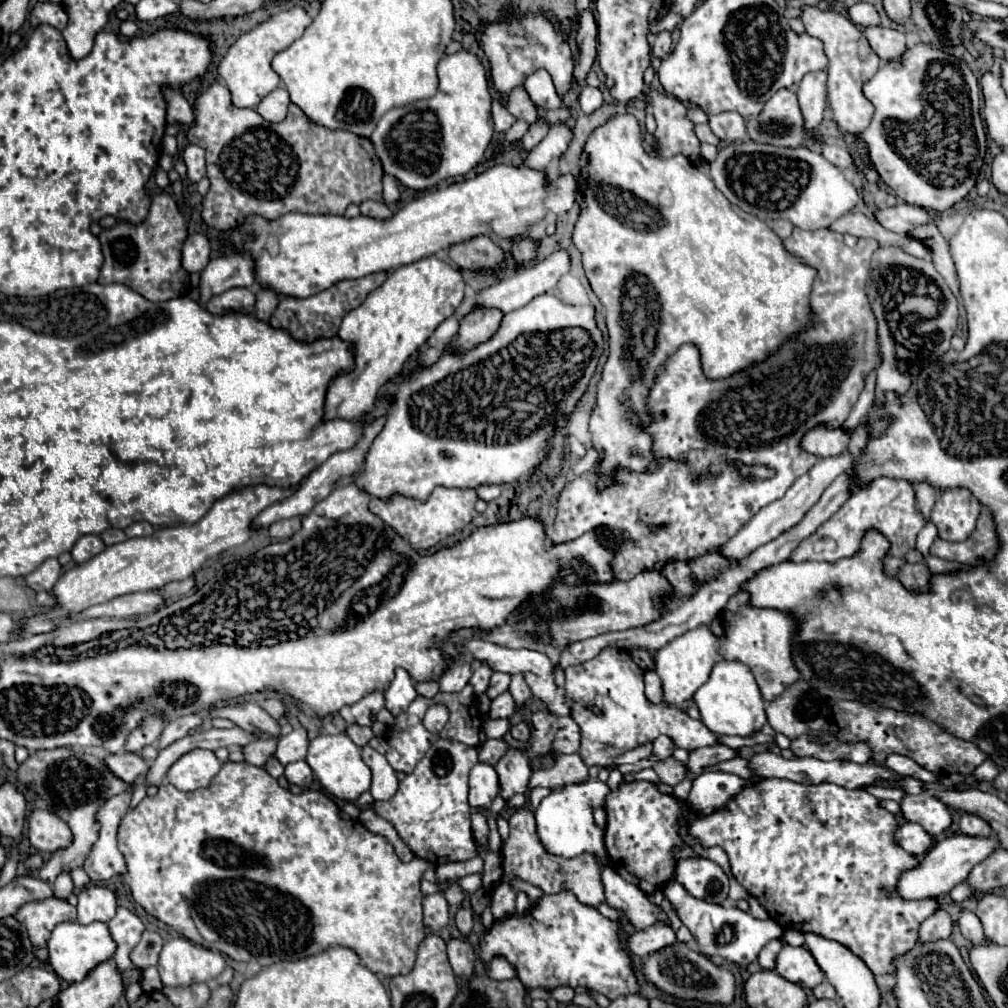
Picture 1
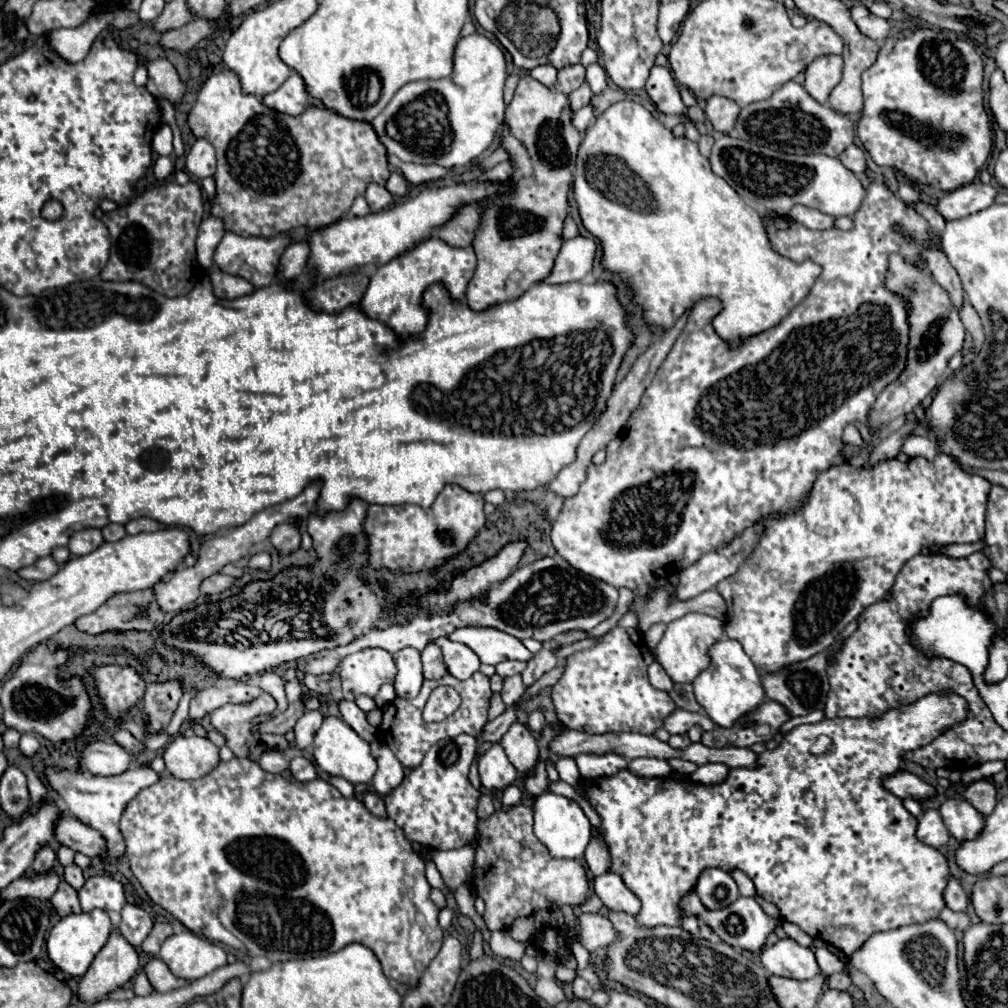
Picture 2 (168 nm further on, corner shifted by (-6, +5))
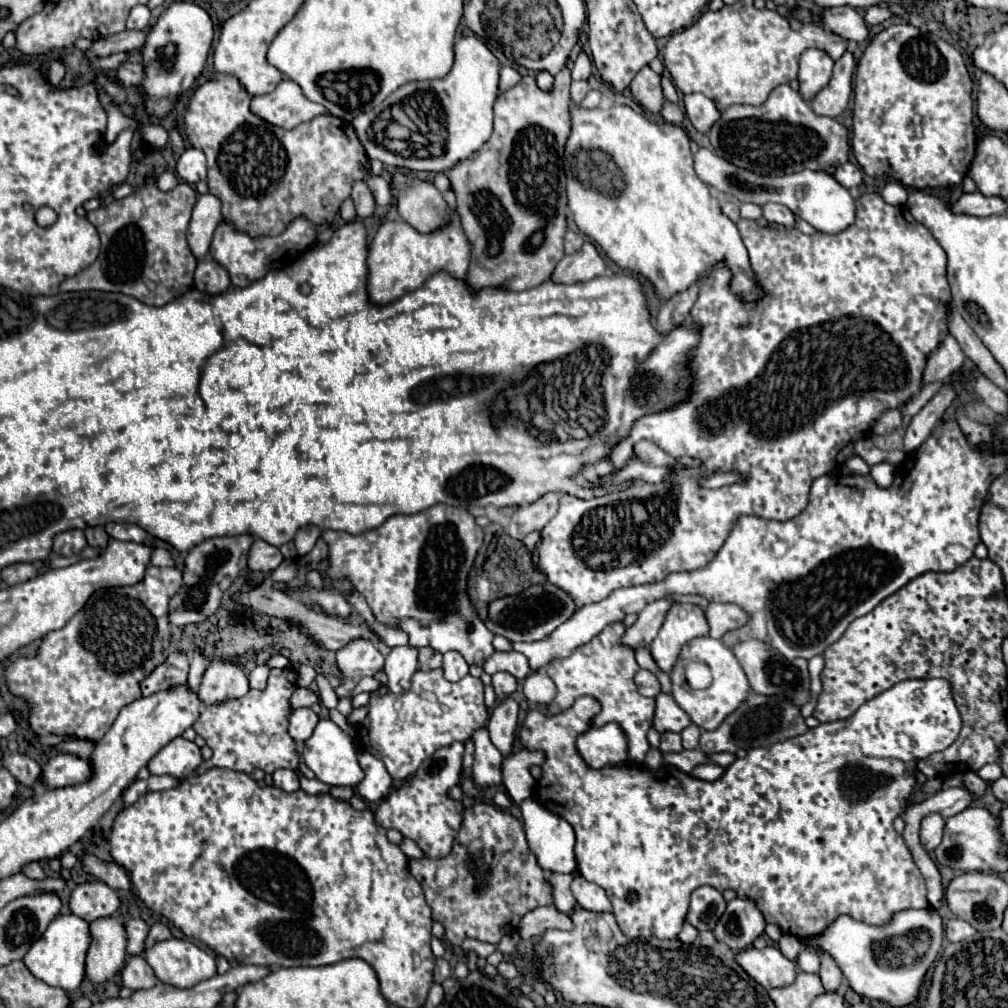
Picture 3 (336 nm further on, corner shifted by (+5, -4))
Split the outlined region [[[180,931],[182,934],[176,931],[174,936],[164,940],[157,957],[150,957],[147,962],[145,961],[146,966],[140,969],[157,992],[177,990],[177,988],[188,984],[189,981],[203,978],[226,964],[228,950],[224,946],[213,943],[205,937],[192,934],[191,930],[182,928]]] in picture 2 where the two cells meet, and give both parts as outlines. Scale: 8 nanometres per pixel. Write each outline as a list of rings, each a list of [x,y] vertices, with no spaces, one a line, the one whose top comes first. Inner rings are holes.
[[[182,928],[162,943],[160,957],[170,968],[172,974],[187,981],[198,980],[215,972],[226,964],[228,950],[219,943],[213,943],[205,937],[192,934]]]
[[[150,957],[147,962],[145,961],[145,965],[140,970],[148,977],[150,985],[157,992],[170,992],[189,983],[184,978],[179,978],[172,974],[170,968],[160,957]]]

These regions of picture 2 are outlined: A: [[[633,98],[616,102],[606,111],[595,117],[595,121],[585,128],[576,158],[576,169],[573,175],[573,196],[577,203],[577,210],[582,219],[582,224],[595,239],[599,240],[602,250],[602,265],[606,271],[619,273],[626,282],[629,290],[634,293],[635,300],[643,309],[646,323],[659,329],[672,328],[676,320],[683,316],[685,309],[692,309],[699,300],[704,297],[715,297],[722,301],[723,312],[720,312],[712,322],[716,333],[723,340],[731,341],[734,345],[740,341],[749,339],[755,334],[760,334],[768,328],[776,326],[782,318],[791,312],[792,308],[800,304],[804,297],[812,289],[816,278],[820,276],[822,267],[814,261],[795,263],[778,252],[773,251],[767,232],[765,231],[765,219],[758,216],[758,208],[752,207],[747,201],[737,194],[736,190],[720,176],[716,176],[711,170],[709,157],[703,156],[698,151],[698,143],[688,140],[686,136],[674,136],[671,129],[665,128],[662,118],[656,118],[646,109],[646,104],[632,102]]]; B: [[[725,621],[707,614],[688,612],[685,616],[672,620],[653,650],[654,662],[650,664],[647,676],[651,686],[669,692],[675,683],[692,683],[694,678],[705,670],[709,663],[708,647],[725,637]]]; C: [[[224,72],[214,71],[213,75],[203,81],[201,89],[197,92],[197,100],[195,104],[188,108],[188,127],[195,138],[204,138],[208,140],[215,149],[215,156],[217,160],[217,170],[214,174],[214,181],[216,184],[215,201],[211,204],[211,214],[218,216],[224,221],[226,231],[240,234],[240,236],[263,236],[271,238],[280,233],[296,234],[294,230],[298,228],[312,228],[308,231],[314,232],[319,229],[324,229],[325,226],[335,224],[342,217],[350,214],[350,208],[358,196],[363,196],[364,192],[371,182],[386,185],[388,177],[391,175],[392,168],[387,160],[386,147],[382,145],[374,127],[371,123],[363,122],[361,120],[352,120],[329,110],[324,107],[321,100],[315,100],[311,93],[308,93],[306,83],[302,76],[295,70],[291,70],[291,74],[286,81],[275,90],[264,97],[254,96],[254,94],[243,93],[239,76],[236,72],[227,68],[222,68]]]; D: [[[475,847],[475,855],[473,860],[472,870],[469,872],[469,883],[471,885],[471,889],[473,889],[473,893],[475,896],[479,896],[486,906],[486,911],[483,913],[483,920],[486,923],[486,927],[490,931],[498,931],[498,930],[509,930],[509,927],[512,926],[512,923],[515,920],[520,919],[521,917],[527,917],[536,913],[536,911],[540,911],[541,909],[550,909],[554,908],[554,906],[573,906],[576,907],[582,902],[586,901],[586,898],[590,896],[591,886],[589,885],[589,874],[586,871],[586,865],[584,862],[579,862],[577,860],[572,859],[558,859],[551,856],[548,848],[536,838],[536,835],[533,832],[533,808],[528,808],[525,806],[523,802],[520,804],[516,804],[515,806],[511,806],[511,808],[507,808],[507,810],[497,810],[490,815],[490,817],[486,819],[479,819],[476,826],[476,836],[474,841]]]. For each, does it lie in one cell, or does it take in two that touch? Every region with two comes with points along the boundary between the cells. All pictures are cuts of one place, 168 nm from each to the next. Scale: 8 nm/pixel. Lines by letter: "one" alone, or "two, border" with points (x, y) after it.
A: one
B: two, border (655, 658), (665, 671), (674, 683)
C: two, border (261, 97), (260, 99), (269, 107), (290, 115), (302, 113), (311, 105), (325, 107)
D: one

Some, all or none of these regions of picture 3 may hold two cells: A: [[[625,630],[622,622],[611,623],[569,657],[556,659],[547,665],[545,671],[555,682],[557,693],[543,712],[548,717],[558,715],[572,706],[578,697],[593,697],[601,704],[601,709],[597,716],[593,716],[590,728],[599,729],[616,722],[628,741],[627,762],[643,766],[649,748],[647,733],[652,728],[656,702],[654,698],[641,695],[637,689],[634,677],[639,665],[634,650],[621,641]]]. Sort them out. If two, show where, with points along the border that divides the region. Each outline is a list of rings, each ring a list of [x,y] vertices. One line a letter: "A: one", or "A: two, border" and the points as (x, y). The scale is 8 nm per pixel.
A: one

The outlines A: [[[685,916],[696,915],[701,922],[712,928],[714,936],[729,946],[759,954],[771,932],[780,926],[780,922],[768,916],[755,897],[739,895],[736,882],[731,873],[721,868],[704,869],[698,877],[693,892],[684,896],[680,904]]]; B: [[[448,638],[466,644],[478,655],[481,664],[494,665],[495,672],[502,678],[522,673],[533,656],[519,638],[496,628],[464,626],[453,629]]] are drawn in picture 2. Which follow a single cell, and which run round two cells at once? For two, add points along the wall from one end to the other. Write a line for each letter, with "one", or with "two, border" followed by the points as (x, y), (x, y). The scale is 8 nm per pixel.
A: two, border (694, 890), (700, 902), (708, 910), (719, 910), (727, 906), (739, 895)
B: two, border (526, 663), (520, 659), (503, 659), (495, 666)

